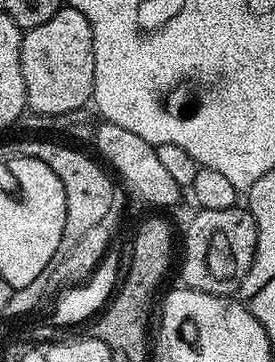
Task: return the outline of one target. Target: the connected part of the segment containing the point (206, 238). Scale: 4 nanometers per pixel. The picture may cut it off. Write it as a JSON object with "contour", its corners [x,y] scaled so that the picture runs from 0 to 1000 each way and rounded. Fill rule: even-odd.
{"contour":[[[865,569],[825,580],[727,577],[720,597],[673,641],[673,710],[658,718],[655,782],[785,818],[847,818],[873,809],[898,746],[935,688],[935,627],[902,572]]]}

